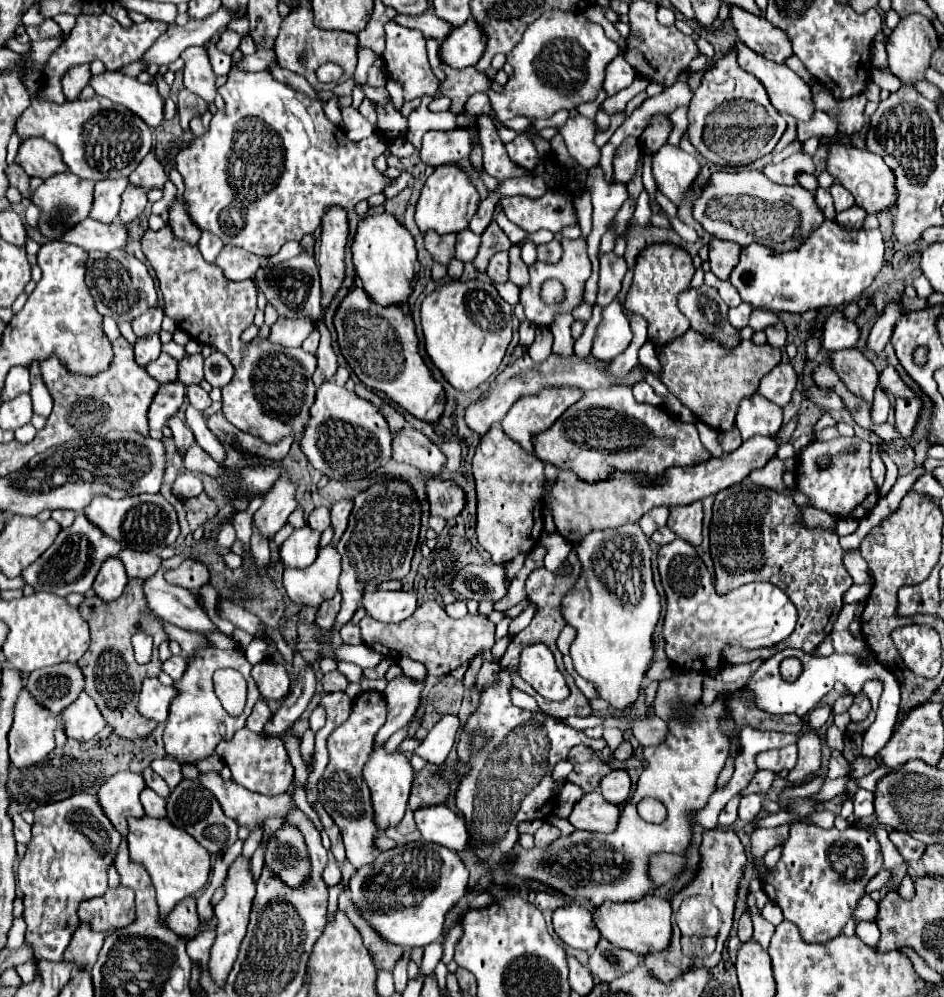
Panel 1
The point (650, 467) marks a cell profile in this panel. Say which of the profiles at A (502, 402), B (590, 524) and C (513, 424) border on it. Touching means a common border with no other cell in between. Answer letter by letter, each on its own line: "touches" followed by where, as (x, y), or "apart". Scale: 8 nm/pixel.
A: touches (609, 384)
B: touches (632, 472)
C: touches (552, 424)

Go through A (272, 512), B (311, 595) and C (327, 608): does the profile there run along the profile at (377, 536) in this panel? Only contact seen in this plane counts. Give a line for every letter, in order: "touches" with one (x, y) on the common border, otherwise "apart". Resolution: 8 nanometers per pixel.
A: apart
B: touches (341, 566)
C: touches (340, 608)

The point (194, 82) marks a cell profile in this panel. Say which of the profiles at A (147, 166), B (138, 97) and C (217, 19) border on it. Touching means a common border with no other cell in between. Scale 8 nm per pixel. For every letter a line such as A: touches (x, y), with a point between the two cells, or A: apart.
A: apart
B: apart
C: touches (189, 47)

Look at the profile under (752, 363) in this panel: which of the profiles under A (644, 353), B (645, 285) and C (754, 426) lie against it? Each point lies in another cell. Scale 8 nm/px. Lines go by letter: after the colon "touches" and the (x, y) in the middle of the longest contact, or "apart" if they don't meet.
A: touches (660, 364)
B: touches (674, 340)
C: touches (738, 406)

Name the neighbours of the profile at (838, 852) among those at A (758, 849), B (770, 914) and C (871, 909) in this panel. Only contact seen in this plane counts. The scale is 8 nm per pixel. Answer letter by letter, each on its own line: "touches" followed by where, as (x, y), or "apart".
A: touches (788, 834)
B: touches (778, 907)
C: touches (857, 905)

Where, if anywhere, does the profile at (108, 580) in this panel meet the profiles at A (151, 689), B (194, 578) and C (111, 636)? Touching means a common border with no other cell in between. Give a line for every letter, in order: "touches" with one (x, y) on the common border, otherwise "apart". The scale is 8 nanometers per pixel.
A: apart
B: apart
C: touches (117, 597)

